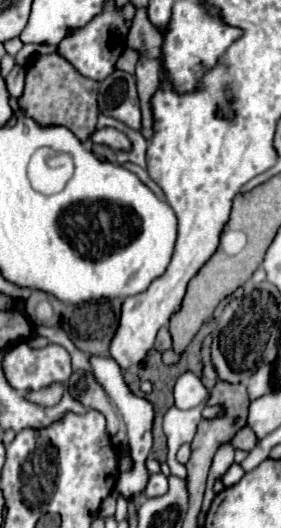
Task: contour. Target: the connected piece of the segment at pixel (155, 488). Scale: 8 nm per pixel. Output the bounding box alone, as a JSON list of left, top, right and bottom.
[144,472,168,498]

